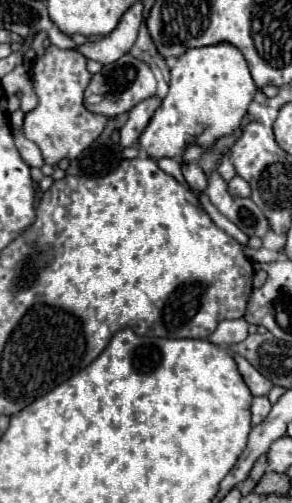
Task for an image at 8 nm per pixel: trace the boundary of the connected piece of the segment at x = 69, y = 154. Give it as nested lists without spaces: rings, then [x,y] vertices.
[[[50,45],[46,47],[46,53],[34,61],[32,81],[38,95],[38,105],[24,115],[22,131],[40,147],[44,163],[58,165],[62,159],[76,159],[104,131],[108,119],[104,115],[84,111],[82,107],[82,93],[88,87],[90,77],[92,75],[86,69],[86,57],[76,51],[64,51]]]

